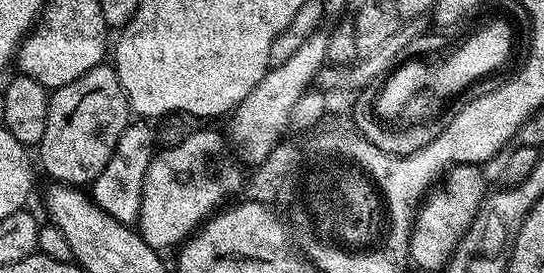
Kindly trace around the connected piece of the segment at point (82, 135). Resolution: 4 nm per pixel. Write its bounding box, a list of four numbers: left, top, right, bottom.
[36,66,131,185]

